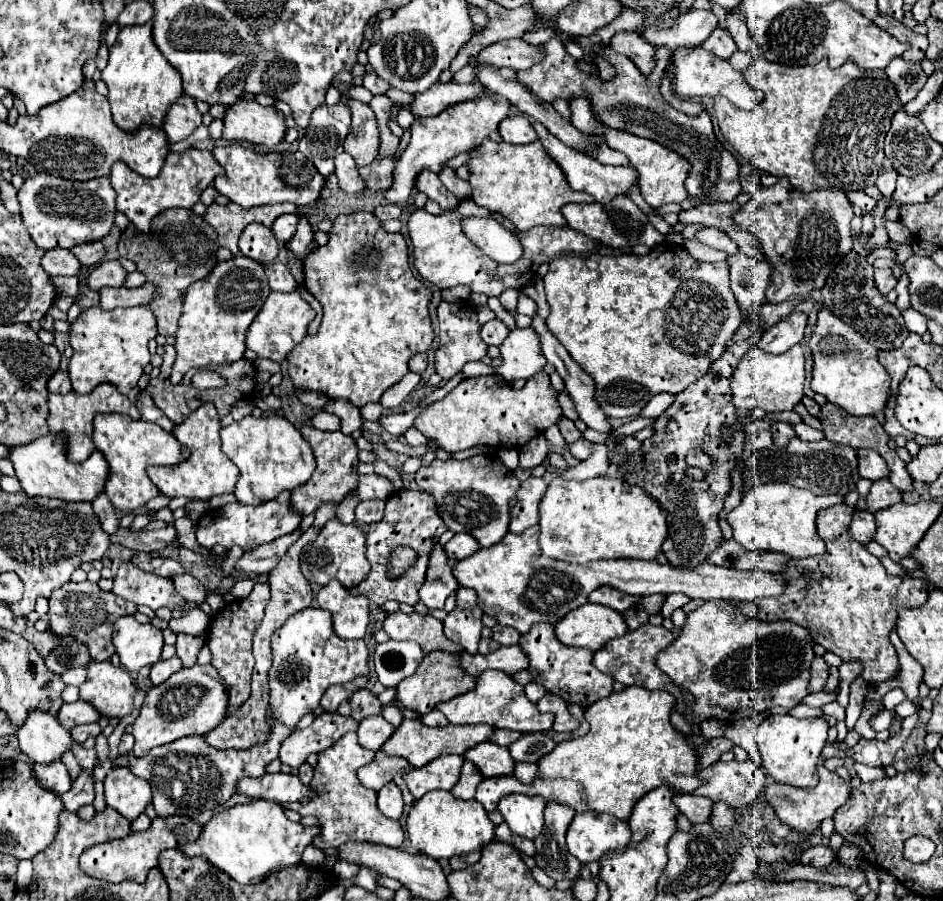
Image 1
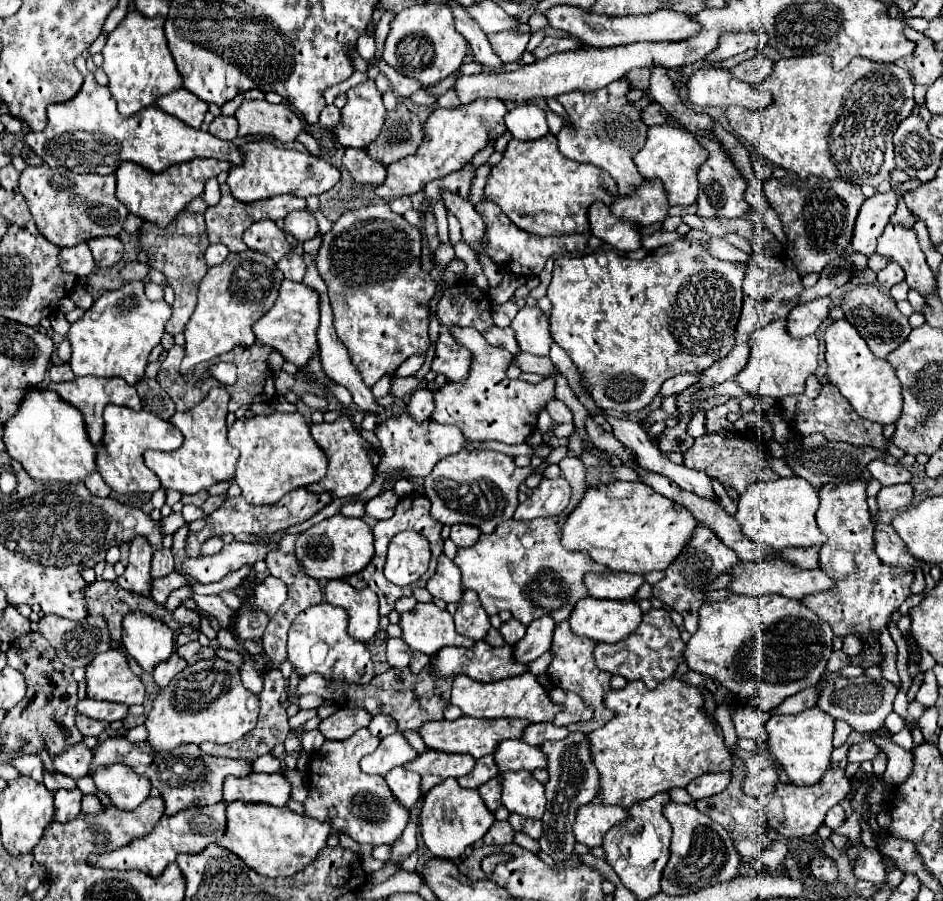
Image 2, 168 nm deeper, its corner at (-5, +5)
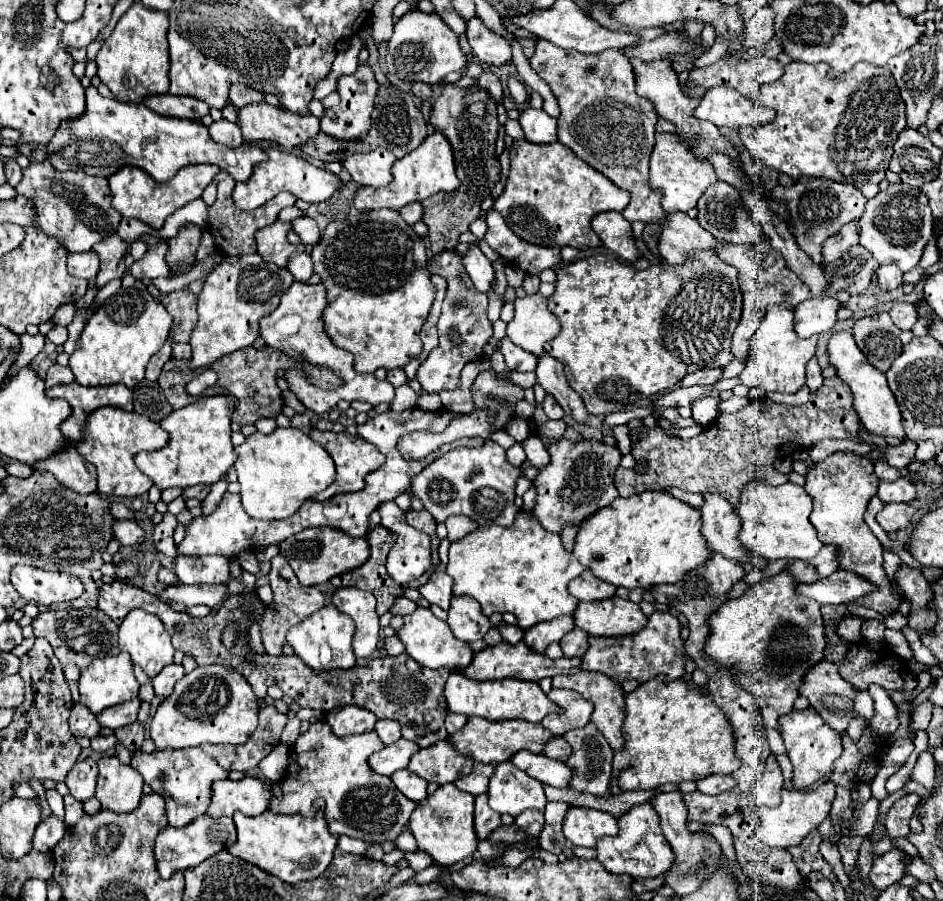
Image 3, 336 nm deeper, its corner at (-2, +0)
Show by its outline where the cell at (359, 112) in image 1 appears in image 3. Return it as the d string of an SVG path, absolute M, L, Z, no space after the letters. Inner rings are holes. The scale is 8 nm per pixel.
M362 63L358 65L358 69L352 75L342 75L338 79L338 95L340 95L340 103L332 109L326 109L322 119L320 119L320 127L324 133L328 135L336 135L336 139L360 139L360 135L368 133L370 127L370 115L372 115L372 107L374 107L374 97L376 97L376 89L378 83L374 79L372 69Z

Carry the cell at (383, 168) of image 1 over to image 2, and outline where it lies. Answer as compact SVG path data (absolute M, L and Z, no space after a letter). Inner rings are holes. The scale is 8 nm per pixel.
M399 104L395 112L387 112L387 122L383 134L377 138L375 146L367 148L369 158L375 158L383 166L403 160L409 154L415 154L423 142L423 128L417 116Z

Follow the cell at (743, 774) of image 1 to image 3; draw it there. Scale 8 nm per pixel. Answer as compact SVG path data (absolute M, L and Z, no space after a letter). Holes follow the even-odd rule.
M768 757L766 769L764 773L758 777L756 785L754 785L754 793L758 803L768 805L768 807L778 807L780 805L780 793L784 789L784 777L782 771L776 763L776 757Z

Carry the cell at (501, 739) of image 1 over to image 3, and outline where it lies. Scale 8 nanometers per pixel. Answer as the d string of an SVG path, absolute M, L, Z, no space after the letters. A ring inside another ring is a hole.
M554 737L552 743L548 743L548 747L544 749L544 755L552 757L552 759L558 759L558 761L564 761L572 755L572 747L562 737Z

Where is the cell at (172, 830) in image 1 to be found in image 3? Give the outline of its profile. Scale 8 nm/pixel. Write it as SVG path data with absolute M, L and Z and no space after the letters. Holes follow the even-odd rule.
M202 815L200 819L192 821L188 827L182 829L174 829L174 827L166 827L158 839L156 839L156 863L158 863L158 871L162 879L170 879L174 875L174 871L184 871L190 867L200 865L202 861L206 861L208 857L232 847L236 843L236 825L230 817L220 817L220 819L208 819L206 815Z

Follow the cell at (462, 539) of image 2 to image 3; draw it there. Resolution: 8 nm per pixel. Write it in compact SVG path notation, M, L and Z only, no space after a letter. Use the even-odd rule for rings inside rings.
M452 515L446 519L446 527L448 527L448 539L456 541L456 539L462 539L464 535L468 535L470 531L474 531L478 525L470 517Z

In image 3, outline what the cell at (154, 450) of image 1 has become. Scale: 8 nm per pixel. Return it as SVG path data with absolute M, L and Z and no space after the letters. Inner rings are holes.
M98 407L84 423L84 439L76 443L80 455L98 469L98 493L106 497L142 497L152 487L152 481L138 471L132 457L138 451L162 449L168 443L168 433L148 417L126 413L118 407Z

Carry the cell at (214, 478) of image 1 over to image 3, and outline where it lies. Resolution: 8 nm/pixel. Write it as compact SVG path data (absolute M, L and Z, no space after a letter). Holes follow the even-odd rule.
M214 395L200 397L196 403L172 411L168 417L160 421L162 429L170 435L166 447L158 451L140 451L134 457L136 467L152 479L160 489L168 487L192 487L192 485L212 485L222 475L230 471L236 461L234 445L230 441L230 417L234 411L234 399L230 395Z

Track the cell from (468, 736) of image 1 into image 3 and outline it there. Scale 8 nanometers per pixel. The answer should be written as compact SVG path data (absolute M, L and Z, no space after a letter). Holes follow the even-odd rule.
M470 717L468 723L460 729L460 733L452 735L450 739L454 741L454 745L460 753L472 755L474 761L498 765L498 763L510 761L522 749L532 751L532 753L542 753L544 745L552 737L554 735L550 731L546 731L540 723L530 723L530 721L486 721L482 717Z

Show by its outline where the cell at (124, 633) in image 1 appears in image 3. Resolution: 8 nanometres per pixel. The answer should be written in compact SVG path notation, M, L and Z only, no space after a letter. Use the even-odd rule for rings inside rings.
M132 609L124 617L118 631L118 647L130 653L134 665L140 665L150 679L174 661L174 647L164 623L142 609Z

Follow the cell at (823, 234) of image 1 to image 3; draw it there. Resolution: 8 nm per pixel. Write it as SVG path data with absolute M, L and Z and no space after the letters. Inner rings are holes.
M800 177L792 187L778 185L772 189L772 195L782 203L788 203L788 211L792 219L792 235L796 237L798 247L804 253L808 253L816 265L820 265L820 259L822 259L820 247L824 239L840 231L844 223L850 223L856 217L860 217L868 201L862 195L862 191L858 191L854 185L836 183L830 179L814 179L814 177Z

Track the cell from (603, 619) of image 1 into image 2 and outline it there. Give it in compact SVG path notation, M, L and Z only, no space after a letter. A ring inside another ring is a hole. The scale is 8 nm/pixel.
M579 600L571 612L569 624L577 636L591 638L595 642L615 644L631 634L641 622L641 610L637 602L625 600Z

